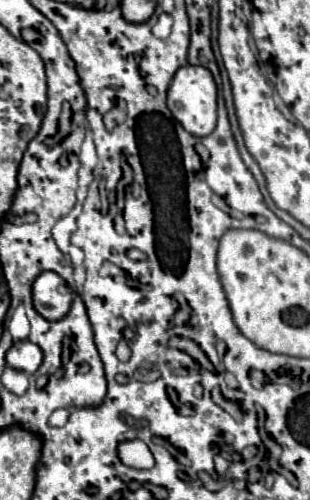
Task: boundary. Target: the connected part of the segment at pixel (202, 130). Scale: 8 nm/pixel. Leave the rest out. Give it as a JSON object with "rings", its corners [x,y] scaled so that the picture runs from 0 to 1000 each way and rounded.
{"rings":[[[648,130],[584,134],[545,170],[539,214],[558,226],[558,234],[590,250],[597,262],[610,262],[629,274],[674,270],[700,246],[700,174],[674,138]]]}

